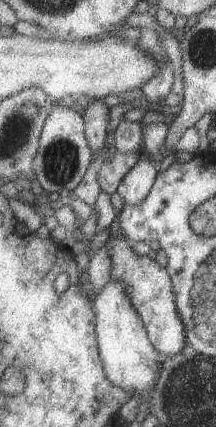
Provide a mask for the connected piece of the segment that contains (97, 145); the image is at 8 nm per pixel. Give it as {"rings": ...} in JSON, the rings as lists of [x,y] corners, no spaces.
{"rings":[[[94,99],[84,111],[81,111],[85,120],[85,136],[89,148],[96,157],[105,147],[105,137],[109,128],[109,111],[103,99]]]}

